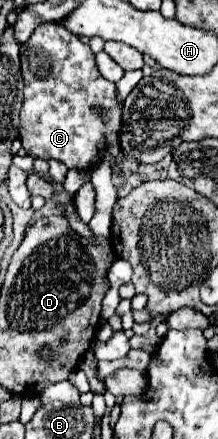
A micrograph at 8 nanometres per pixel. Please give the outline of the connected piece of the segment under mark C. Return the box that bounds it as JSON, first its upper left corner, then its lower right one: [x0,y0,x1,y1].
[20,24,122,170]

